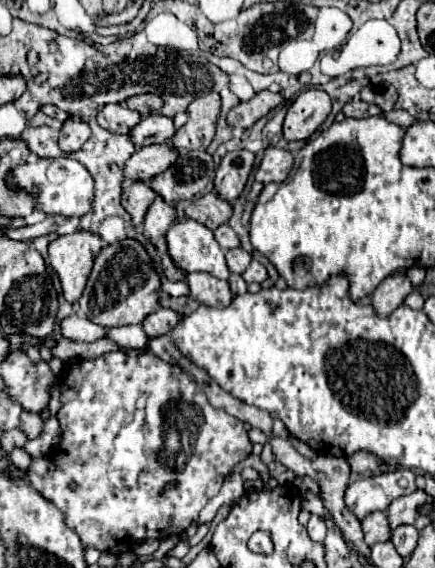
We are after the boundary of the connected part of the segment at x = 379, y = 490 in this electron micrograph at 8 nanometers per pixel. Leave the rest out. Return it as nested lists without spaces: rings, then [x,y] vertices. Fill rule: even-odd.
[[[398,469],[390,473],[380,473],[372,477],[356,479],[346,489],[346,507],[362,521],[366,515],[374,511],[384,511],[388,505],[416,489],[414,473],[410,469]],[[406,479],[406,487],[402,483]]]

